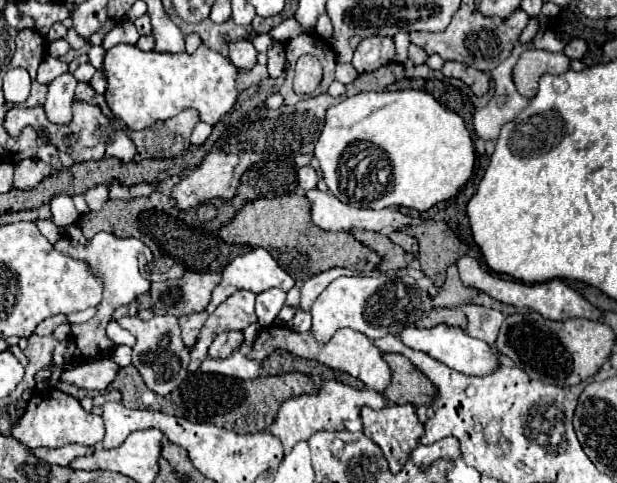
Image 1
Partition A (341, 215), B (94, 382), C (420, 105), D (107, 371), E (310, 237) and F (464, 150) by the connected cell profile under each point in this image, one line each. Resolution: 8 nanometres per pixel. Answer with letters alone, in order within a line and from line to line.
A
B D
C F
E

